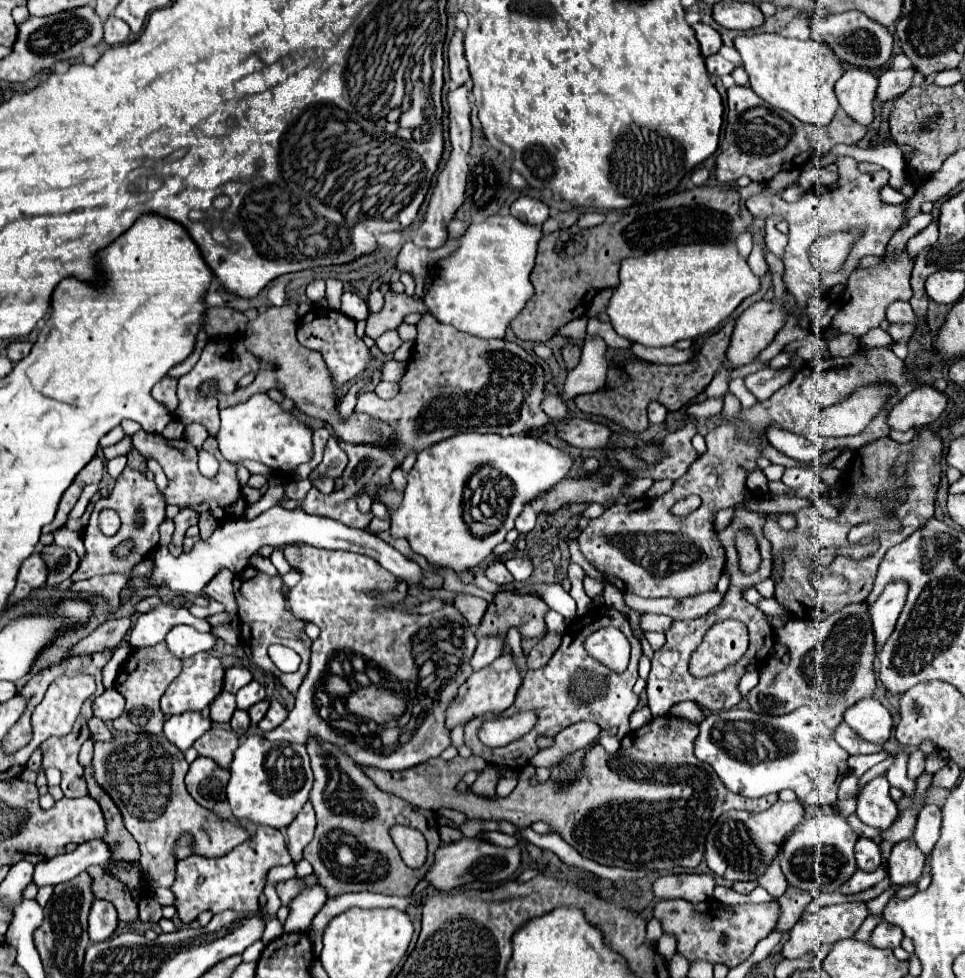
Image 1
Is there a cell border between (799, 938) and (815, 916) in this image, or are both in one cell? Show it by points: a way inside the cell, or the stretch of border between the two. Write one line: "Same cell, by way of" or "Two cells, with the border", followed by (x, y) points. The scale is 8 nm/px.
Same cell, by way of (808, 929)

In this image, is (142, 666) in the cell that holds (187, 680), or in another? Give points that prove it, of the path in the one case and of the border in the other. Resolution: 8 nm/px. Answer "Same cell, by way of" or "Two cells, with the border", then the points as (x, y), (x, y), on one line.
Two cells, with the border (166, 719), (163, 711), (160, 709), (159, 702), (166, 689), (170, 686), (170, 683), (182, 672), (182, 660)

